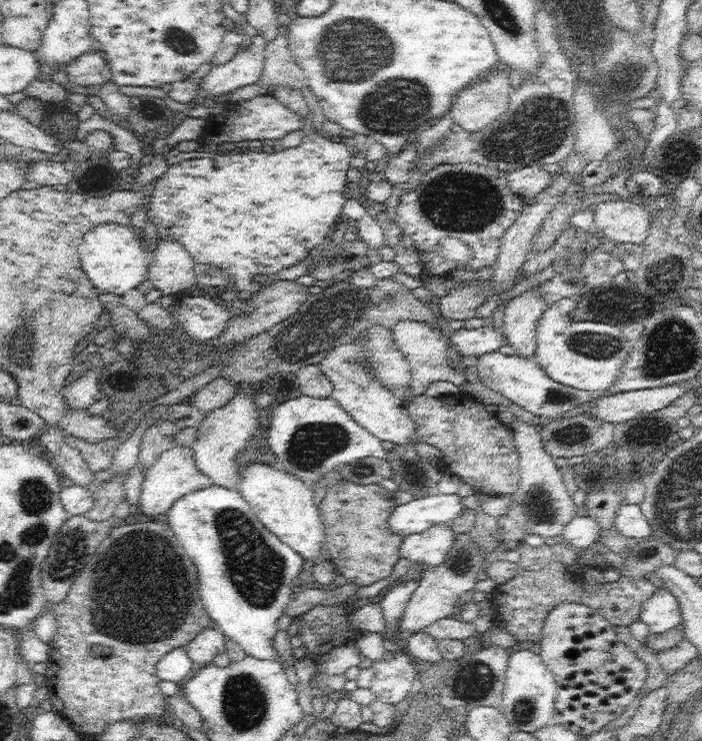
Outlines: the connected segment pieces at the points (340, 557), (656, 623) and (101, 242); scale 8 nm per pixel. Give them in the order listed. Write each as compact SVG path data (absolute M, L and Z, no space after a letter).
M341 480L329 488L319 505L325 530L325 548L338 575L344 576L348 583L356 586L368 586L382 578L388 578L394 570L394 564L400 560L402 535L390 531L388 518L394 510L395 495L378 485L356 484Z
M659 585L656 592L641 604L639 621L646 623L650 632L656 634L682 626L682 612L676 595Z
M106 222L83 236L79 245L79 258L88 278L96 288L118 296L126 294L144 280L149 280L150 250L140 243L140 233L131 225Z

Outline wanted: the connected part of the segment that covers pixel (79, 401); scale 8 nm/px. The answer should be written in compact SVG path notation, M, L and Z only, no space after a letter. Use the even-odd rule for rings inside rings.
M86 371L86 374L63 389L64 401L68 407L87 409L102 398L98 388L98 372Z

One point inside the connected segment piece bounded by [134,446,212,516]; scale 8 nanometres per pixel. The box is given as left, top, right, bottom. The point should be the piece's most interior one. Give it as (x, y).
(174, 474)

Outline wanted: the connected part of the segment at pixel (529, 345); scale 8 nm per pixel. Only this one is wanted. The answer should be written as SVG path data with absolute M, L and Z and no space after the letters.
M539 286L527 290L521 295L506 301L504 308L506 311L504 312L504 325L502 330L504 336L506 336L507 345L514 348L517 356L535 359L535 351L537 348L536 330L538 330L540 321L542 320L546 310L549 308L547 302L542 298Z

